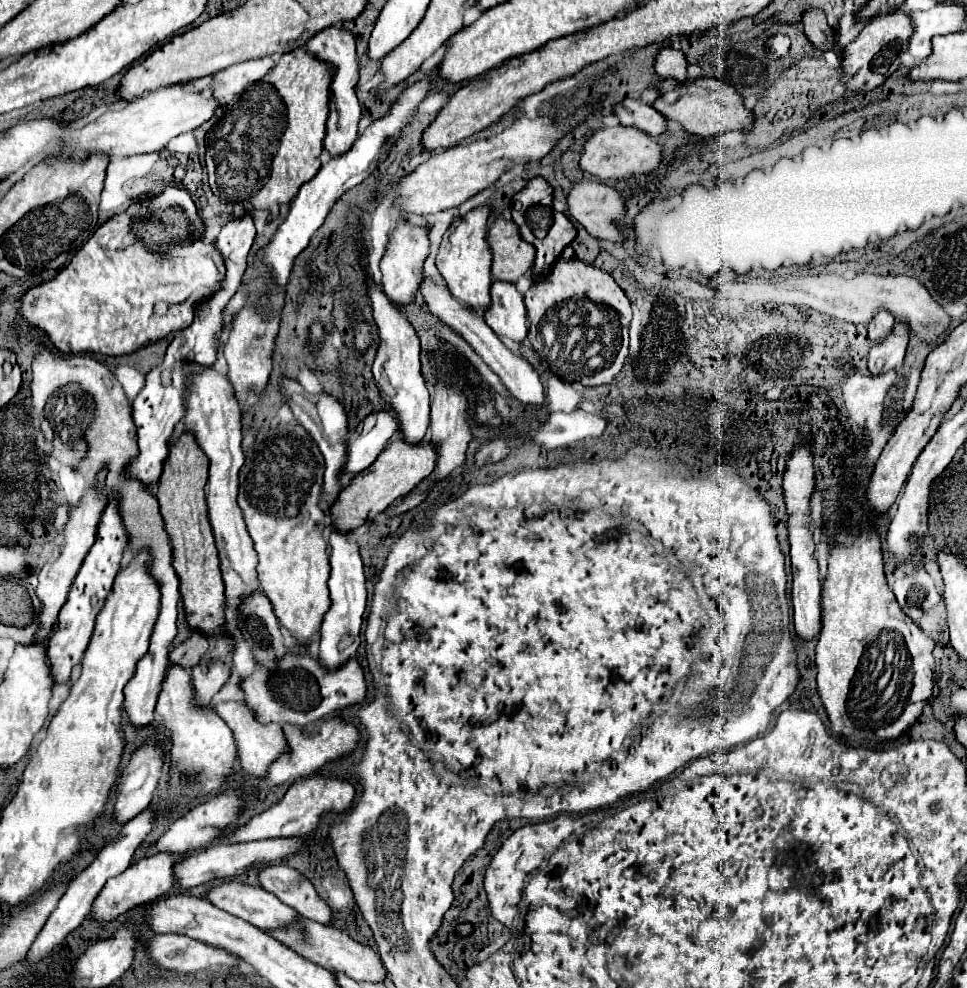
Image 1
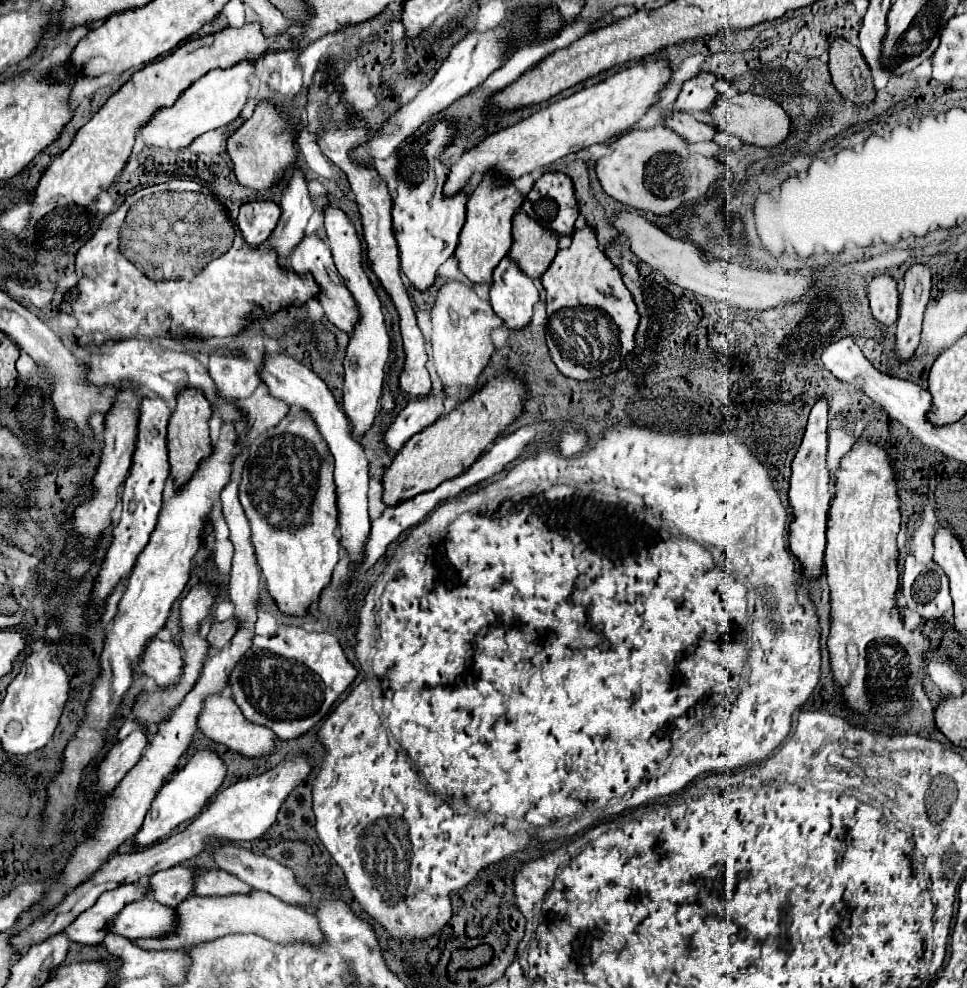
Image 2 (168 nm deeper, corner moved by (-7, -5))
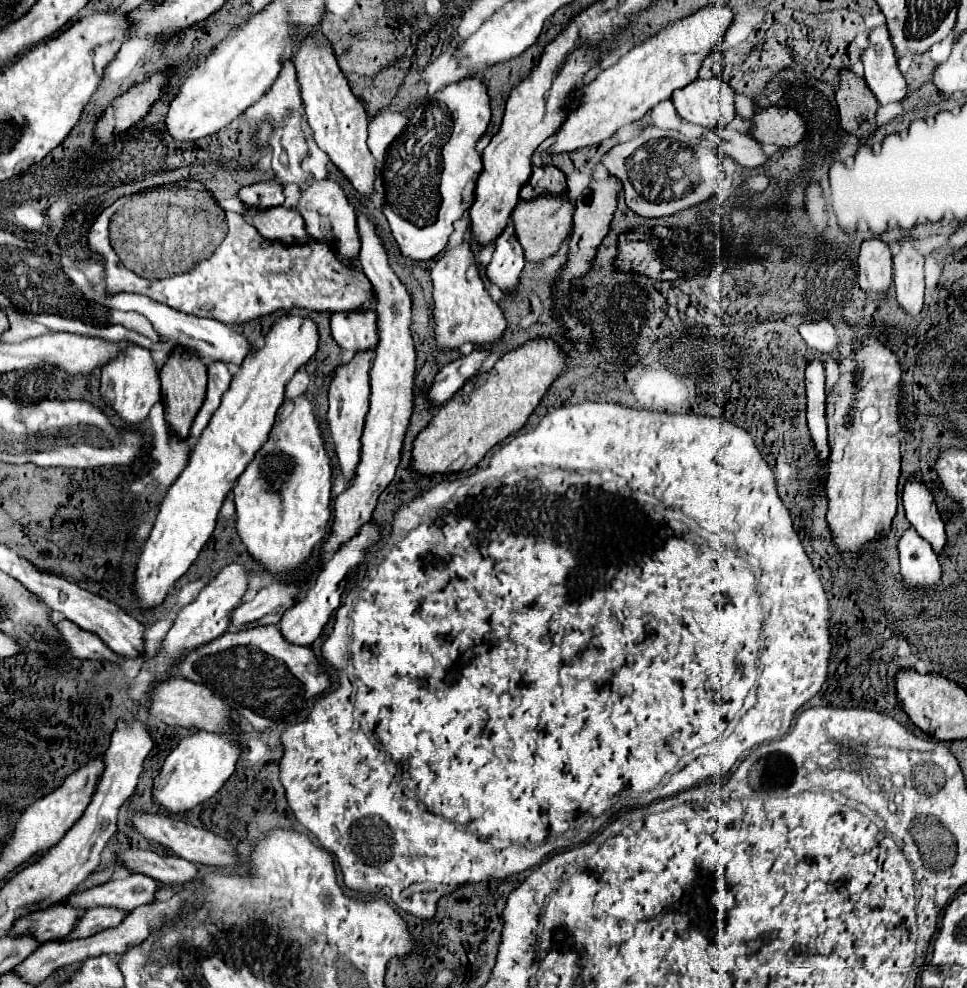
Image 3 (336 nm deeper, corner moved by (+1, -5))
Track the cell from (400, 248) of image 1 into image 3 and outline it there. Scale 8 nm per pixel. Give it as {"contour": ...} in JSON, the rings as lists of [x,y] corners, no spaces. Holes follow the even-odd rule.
{"contour":[[[465,78],[435,92],[425,104],[421,104],[403,132],[389,146],[385,156],[385,166],[381,170],[381,180],[385,188],[383,214],[391,226],[393,238],[405,258],[413,262],[429,262],[439,252],[445,250],[447,238],[453,234],[453,222],[461,220],[473,202],[473,184],[477,172],[481,172],[481,156],[475,152],[477,140],[483,136],[491,118],[489,96],[481,80]]]}

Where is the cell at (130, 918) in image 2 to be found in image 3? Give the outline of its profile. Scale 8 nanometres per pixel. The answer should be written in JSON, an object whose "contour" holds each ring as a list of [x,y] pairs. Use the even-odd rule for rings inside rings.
{"contour":[[[109,906],[89,908],[89,910],[85,912],[85,916],[79,920],[77,928],[75,928],[75,930],[69,934],[69,938],[65,938],[65,940],[71,940],[71,938],[89,938],[89,936],[93,936],[93,934],[97,934],[97,932],[101,932],[101,930],[115,928],[117,924],[121,924],[121,920],[125,920],[125,914],[127,914],[127,912],[121,912],[119,908],[109,908]]]}

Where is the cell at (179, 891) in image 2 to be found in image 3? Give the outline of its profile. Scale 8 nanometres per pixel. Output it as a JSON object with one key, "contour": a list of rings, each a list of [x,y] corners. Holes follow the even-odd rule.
{"contour":[[[129,874],[125,878],[113,878],[105,882],[103,886],[95,886],[89,890],[83,890],[79,894],[71,894],[67,898],[67,904],[89,910],[95,906],[111,906],[119,902],[121,906],[113,906],[125,912],[131,912],[137,906],[155,902],[155,894],[161,888],[159,882],[155,882],[151,876],[145,874]]]}

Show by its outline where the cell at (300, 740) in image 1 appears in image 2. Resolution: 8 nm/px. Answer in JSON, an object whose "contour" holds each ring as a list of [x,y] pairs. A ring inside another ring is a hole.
{"contour":[[[289,756],[279,766],[275,766],[273,770],[269,770],[261,776],[239,780],[237,784],[225,788],[223,792],[219,792],[215,796],[217,800],[213,798],[213,802],[191,822],[191,826],[185,832],[169,836],[167,840],[147,846],[143,850],[129,852],[129,854],[115,854],[113,858],[109,858],[93,876],[89,876],[89,880],[85,880],[85,882],[81,882],[81,886],[73,888],[57,908],[49,910],[45,916],[39,916],[37,920],[33,920],[33,924],[29,924],[29,928],[25,928],[25,932],[11,936],[9,938],[11,948],[15,950],[15,954],[23,954],[33,944],[41,944],[47,938],[59,934],[61,928],[69,926],[81,912],[85,912],[89,906],[93,906],[103,892],[113,890],[121,884],[135,884],[141,878],[149,878],[159,870],[183,864],[185,860],[189,860],[189,858],[197,856],[201,850],[205,850],[211,840],[241,842],[241,840],[261,838],[273,826],[279,806],[285,802],[285,798],[297,784],[305,782],[309,770],[311,770],[311,764],[309,764],[307,756],[297,756],[297,758]]]}

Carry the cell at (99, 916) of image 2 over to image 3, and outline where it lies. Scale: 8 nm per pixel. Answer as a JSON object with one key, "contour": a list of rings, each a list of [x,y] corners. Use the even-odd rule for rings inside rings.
{"contour":[[[67,904],[61,906],[51,906],[39,912],[33,912],[29,916],[23,916],[17,920],[15,928],[9,930],[9,934],[33,934],[39,942],[49,942],[49,940],[61,940],[69,936],[79,922],[79,918],[85,914],[85,910],[79,908],[69,908]]]}

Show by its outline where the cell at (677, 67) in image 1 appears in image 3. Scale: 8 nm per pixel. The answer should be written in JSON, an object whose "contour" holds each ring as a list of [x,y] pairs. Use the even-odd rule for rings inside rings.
{"contour":[[[717,76],[709,80],[693,80],[673,94],[675,110],[681,118],[703,128],[725,126],[735,118],[735,92]]]}

